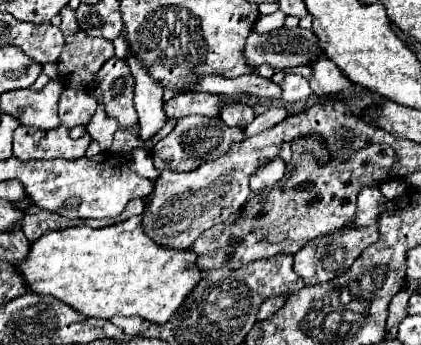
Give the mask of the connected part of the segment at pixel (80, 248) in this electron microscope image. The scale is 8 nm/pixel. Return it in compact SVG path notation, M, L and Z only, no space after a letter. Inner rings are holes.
M138 215L118 225L102 229L68 227L62 231L46 231L44 237L30 245L26 261L22 261L22 265L18 265L16 269L26 277L28 287L34 293L52 295L86 317L112 319L114 315L124 315L142 317L150 323L164 325L170 319L170 315L174 315L180 309L180 305L204 277L202 269L198 269L196 265L196 259L198 255L192 249L168 249L156 245L142 231L142 215Z

